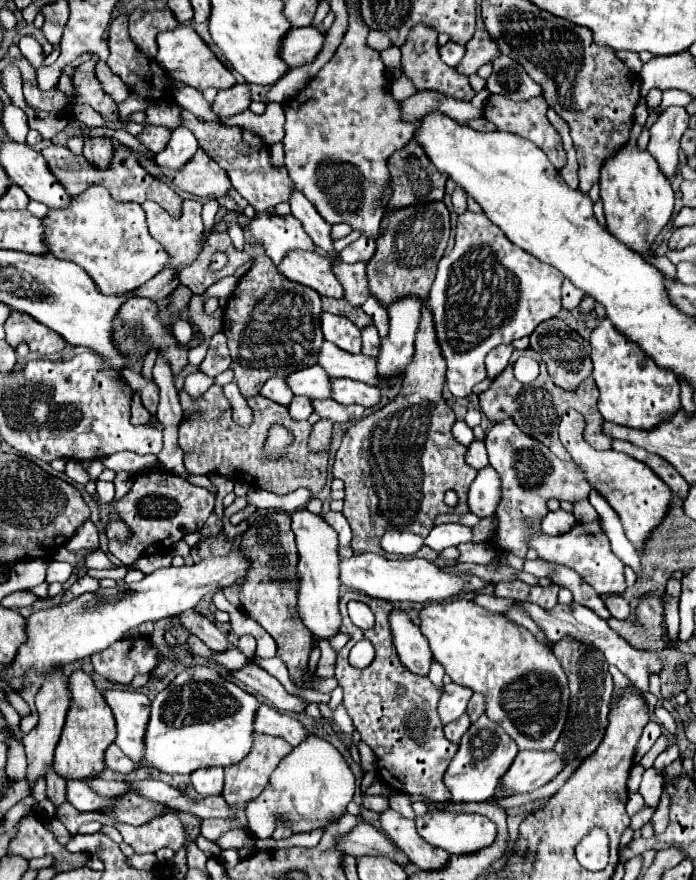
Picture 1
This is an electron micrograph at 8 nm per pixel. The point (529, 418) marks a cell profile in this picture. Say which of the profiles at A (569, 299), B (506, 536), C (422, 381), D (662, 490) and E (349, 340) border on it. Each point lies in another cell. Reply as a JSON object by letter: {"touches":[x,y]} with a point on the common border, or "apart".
{"A":"apart","B":{"touches":[534,438]},"C":"apart","D":{"touches":[583,433]},"E":"apart"}

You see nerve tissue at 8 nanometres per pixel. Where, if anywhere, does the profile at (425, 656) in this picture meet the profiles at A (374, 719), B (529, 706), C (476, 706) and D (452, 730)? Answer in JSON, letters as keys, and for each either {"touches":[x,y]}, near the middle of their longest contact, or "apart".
{"A":{"touches":[396,649]},"B":{"touches":[427,641]},"C":"apart","D":"apart"}

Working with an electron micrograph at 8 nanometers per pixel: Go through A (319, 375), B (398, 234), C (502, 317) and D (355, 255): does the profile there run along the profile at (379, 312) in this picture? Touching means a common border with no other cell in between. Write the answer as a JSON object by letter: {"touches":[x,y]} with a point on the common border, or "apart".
{"A":"apart","B":{"touches":[378,301]},"C":"apart","D":"apart"}

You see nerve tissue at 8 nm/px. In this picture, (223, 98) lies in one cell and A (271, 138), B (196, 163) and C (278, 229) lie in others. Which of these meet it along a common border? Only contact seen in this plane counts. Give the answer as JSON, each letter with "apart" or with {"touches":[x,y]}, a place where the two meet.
{"A":{"touches":[233,114]},"B":"apart","C":"apart"}

